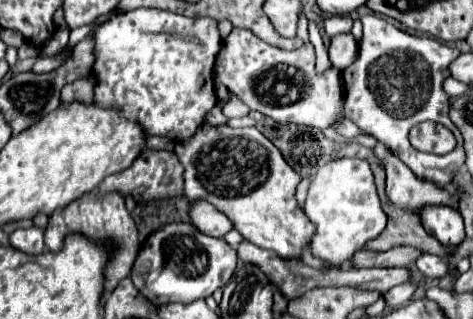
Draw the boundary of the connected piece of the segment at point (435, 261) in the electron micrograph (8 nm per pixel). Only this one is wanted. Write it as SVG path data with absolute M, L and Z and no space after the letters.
M420 254L416 258L416 266L428 278L442 278L442 276L450 274L450 264L438 256L432 256L432 254Z

